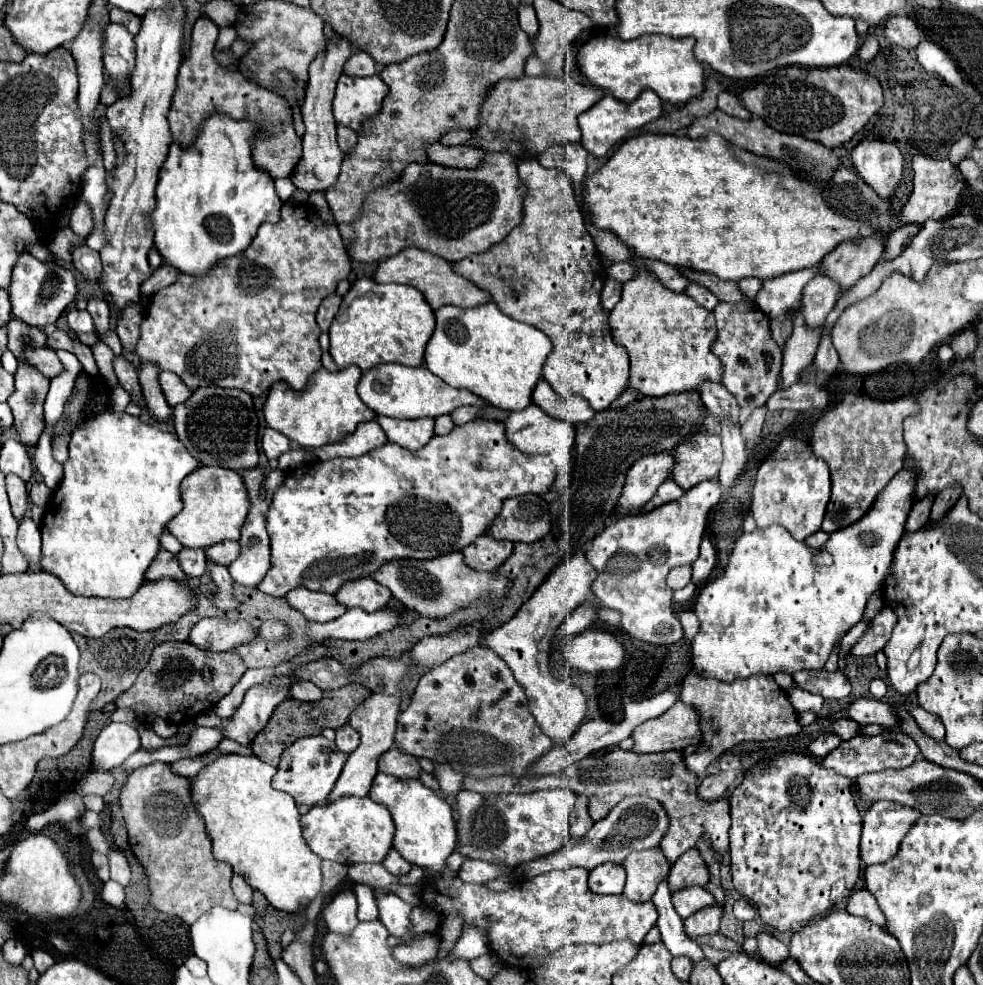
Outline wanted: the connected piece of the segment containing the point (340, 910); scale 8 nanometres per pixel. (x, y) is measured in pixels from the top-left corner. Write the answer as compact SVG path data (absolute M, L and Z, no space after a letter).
M340 891L334 899L324 907L322 917L328 925L328 931L338 935L350 935L358 925L356 917L356 897L352 891Z

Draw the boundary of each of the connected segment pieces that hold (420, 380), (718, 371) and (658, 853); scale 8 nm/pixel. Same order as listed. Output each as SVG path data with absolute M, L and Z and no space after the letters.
M384 363L370 371L366 371L358 383L360 399L376 413L386 417L400 417L400 419L418 419L418 417L440 417L452 413L456 407L462 405L486 405L480 397L472 395L466 389L454 389L444 383L440 377L430 373L424 365L422 367L406 367Z
M632 259L630 265L634 267L634 277L622 285L622 297L618 305L610 311L610 329L614 341L624 347L630 355L630 377L626 391L636 391L650 397L662 397L670 393L682 393L698 389L704 381L722 383L724 365L722 361L712 353L712 343L718 337L716 331L716 319L714 313L700 307L694 299L690 299L686 293L674 293L668 287L664 287L648 267L644 267L642 261Z
M652 847L646 851L632 851L622 865L628 875L624 895L638 903L652 899L658 885L666 879L672 863L660 847Z

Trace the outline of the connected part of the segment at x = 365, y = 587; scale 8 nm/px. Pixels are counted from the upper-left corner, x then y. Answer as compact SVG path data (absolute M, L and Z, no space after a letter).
M364 577L352 583L344 583L344 587L340 587L340 591L334 597L348 609L360 607L366 613L372 613L372 611L376 613L390 603L392 593L388 591L388 587L376 583L372 577Z

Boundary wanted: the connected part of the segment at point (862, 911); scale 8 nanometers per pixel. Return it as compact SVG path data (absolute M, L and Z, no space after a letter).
M856 889L856 891L850 895L850 901L848 901L846 911L848 911L850 915L860 915L860 917L868 919L870 923L878 925L878 927L884 929L884 931L888 929L888 927L886 927L886 917L884 917L884 913L880 911L880 907L878 907L874 895L872 895L870 891L866 891L866 889Z

